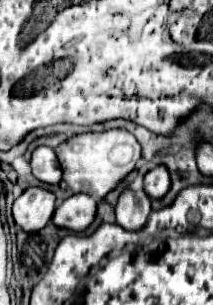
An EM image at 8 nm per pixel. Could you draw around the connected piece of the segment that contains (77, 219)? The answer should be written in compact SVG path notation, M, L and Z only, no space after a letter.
M76 193L62 201L54 211L54 225L66 227L72 231L84 231L96 215L96 199L86 193Z

